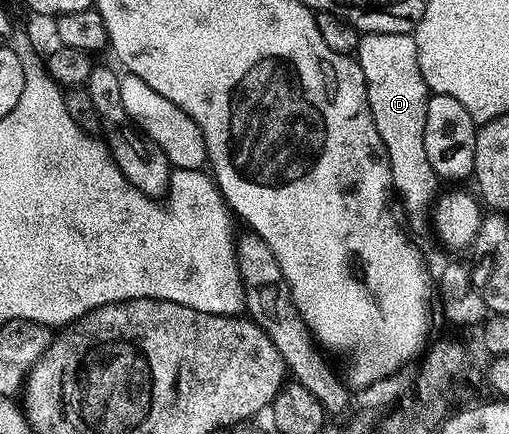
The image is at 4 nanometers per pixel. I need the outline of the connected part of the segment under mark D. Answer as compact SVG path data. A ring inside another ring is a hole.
M364 34L359 40L357 58L361 73L365 73L365 89L369 97L369 109L373 113L373 125L377 125L377 133L381 133L391 166L394 194L397 199L399 195L404 209L413 218L419 219L426 211L428 214L436 200L441 179L435 174L433 165L429 165L429 157L425 154L425 109L429 92L425 77L421 77L414 34Z

